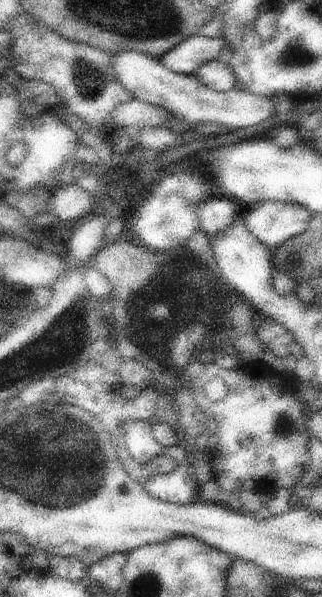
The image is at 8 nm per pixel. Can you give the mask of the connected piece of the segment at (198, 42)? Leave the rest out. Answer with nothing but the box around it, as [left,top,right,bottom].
[158,33,226,74]

